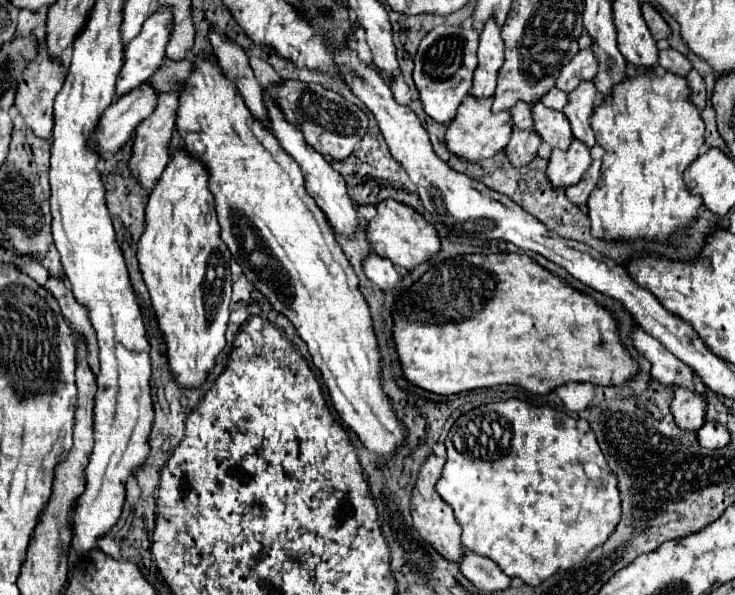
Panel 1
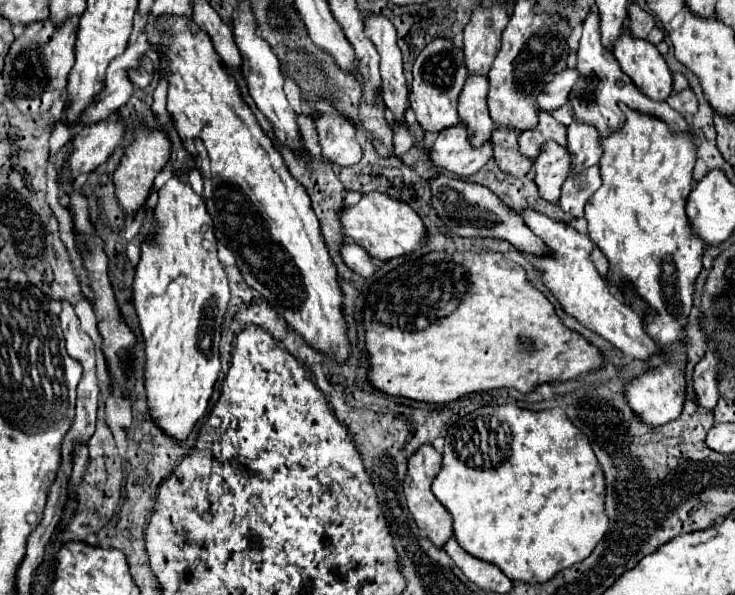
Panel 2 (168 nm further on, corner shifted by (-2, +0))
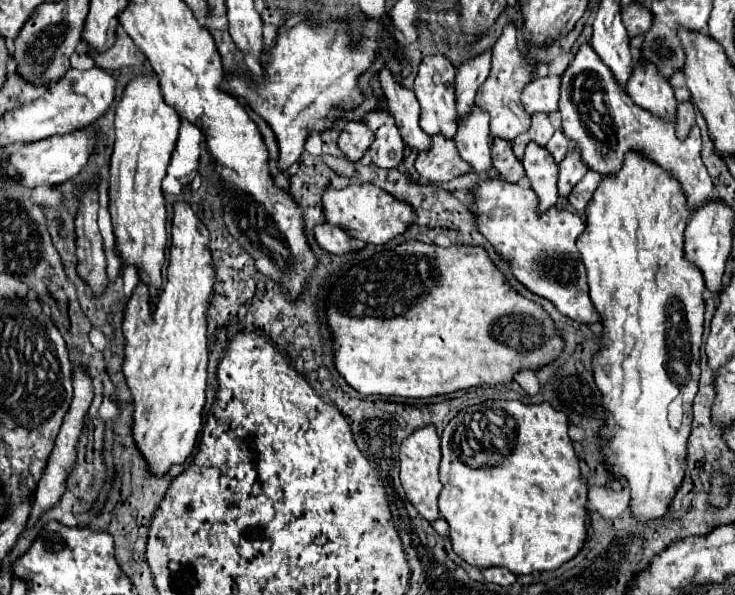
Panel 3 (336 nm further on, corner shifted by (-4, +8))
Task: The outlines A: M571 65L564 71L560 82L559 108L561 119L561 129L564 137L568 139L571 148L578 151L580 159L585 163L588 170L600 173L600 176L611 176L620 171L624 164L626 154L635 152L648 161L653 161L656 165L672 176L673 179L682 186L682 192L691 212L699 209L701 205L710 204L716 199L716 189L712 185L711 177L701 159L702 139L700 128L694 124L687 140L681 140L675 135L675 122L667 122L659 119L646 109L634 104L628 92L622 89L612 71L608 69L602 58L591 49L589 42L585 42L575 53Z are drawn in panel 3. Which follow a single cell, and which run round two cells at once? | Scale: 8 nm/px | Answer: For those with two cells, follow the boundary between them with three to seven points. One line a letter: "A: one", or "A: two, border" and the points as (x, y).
A: one

